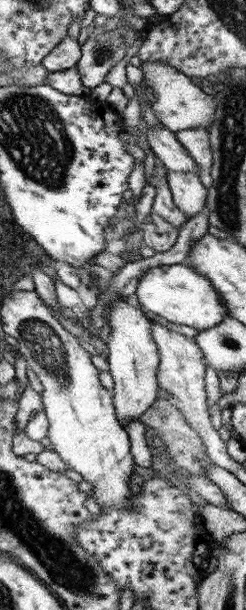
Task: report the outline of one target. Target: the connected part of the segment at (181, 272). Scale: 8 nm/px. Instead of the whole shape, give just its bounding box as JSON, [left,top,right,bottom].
[134,262,229,332]

